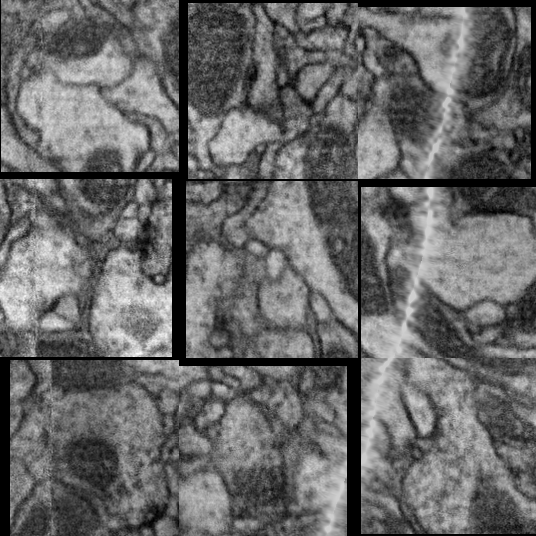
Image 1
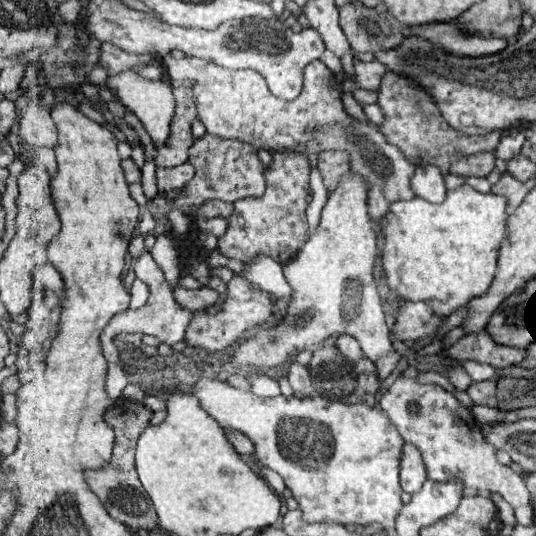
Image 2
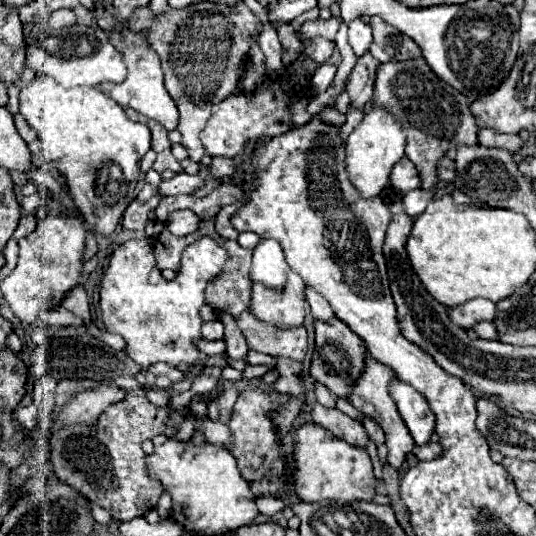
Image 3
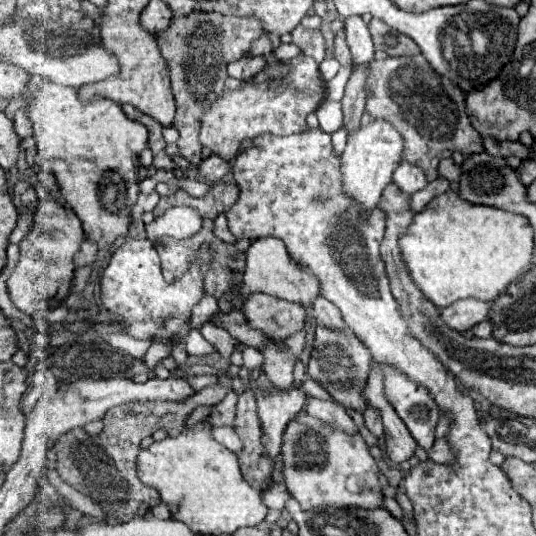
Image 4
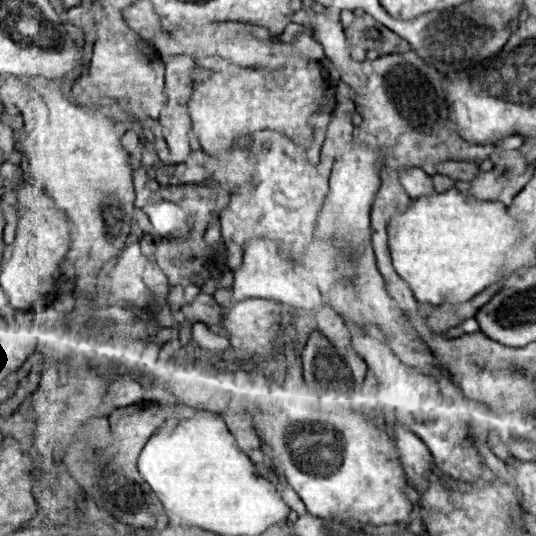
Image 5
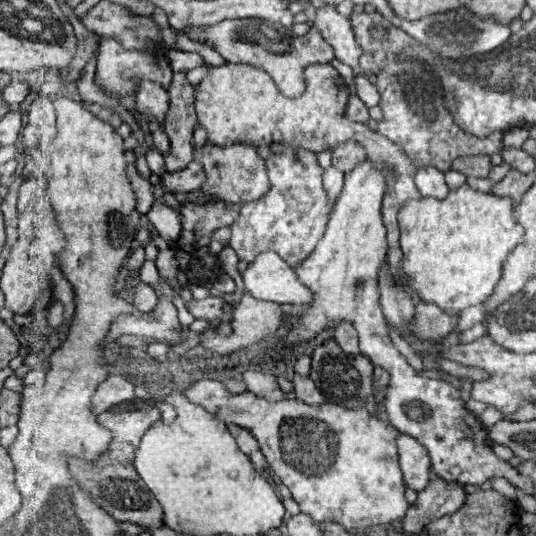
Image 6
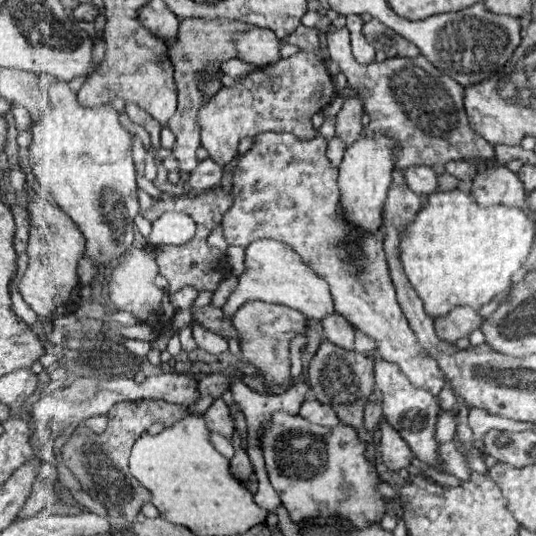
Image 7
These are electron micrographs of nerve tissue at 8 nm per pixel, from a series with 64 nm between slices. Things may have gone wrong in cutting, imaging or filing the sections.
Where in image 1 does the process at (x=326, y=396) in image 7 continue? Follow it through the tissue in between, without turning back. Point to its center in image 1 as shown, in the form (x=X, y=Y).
(x=341, y=348)

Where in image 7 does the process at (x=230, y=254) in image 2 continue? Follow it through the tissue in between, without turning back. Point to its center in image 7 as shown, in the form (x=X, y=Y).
(x=284, y=188)

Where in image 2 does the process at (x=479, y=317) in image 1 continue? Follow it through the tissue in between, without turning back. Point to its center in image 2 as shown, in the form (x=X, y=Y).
(x=416, y=321)

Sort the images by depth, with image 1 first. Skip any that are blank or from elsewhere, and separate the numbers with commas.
1, 3, 4, 7, 5, 6, 2

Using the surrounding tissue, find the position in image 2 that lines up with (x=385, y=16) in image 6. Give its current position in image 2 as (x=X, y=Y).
(x=380, y=15)

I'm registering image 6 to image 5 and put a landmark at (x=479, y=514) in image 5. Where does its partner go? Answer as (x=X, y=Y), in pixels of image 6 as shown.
(x=480, y=514)

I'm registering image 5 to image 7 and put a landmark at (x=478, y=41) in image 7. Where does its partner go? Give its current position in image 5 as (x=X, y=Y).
(x=468, y=36)

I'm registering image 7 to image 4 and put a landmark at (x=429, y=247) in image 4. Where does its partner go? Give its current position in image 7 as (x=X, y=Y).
(x=433, y=249)

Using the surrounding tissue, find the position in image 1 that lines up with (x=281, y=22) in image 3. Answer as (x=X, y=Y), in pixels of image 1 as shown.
(x=288, y=30)

